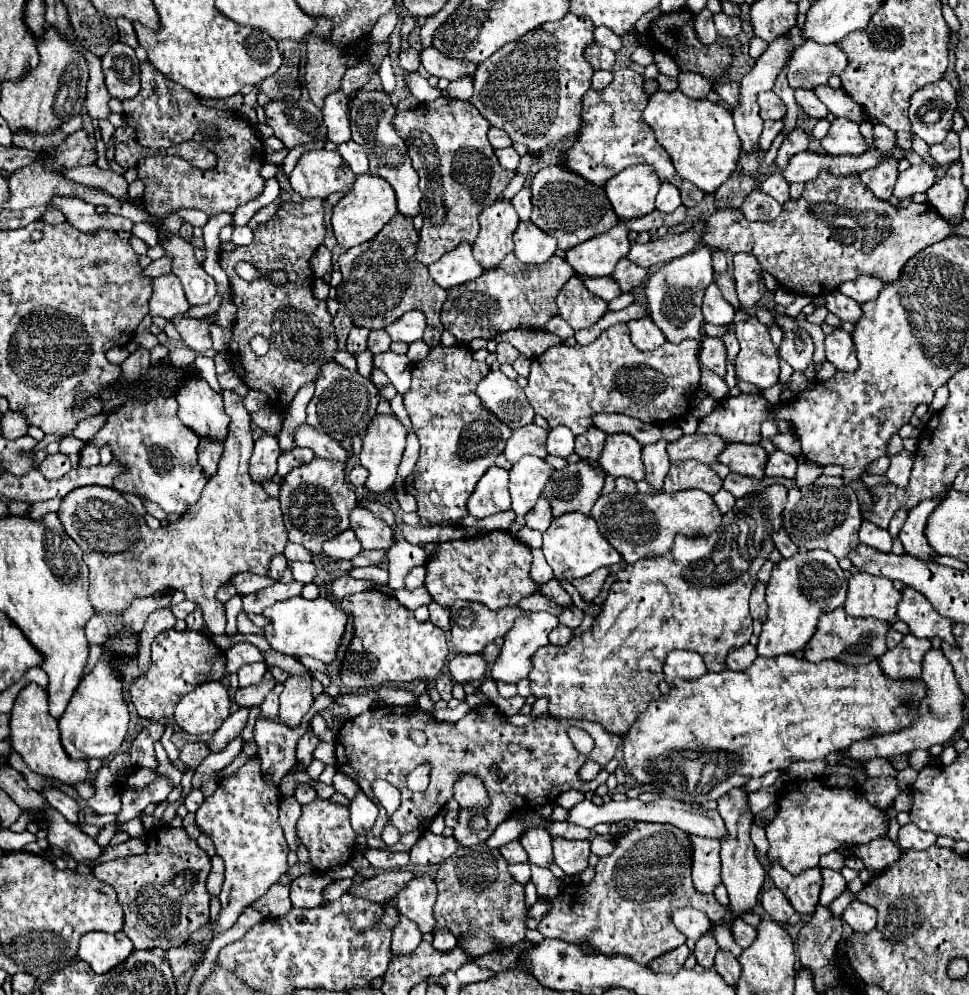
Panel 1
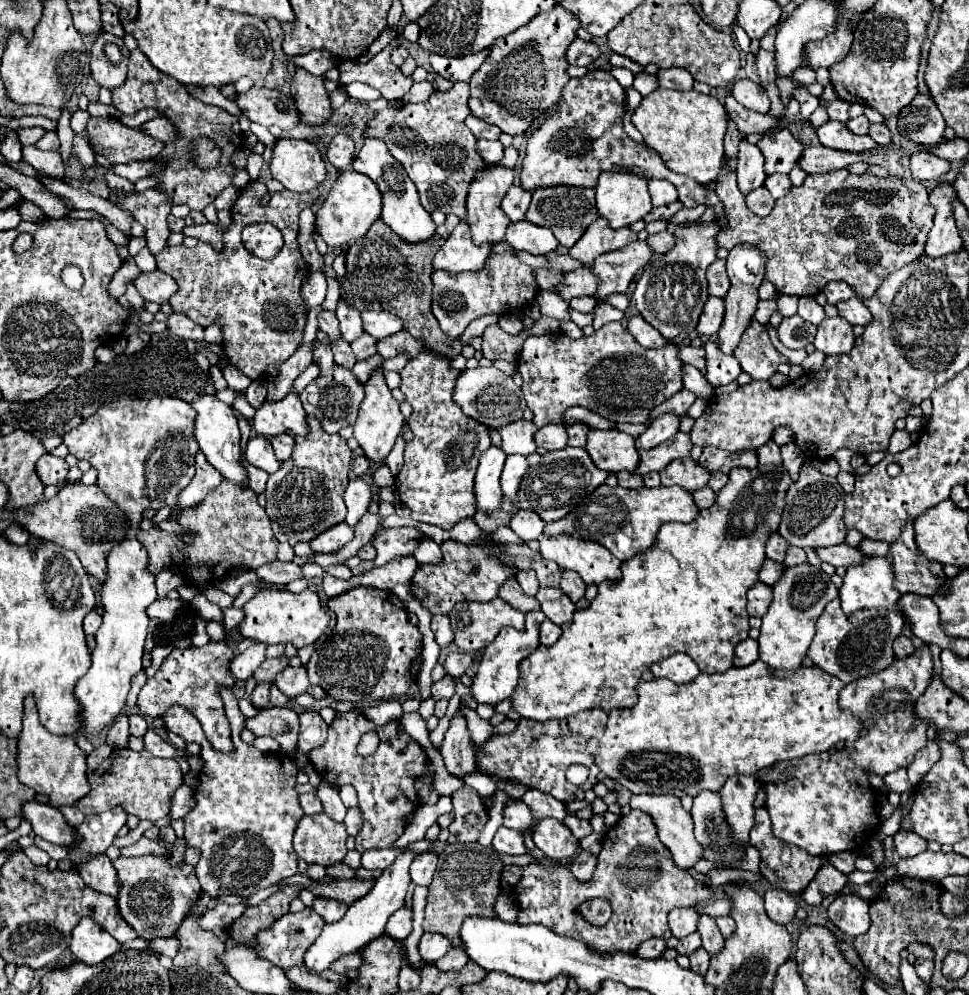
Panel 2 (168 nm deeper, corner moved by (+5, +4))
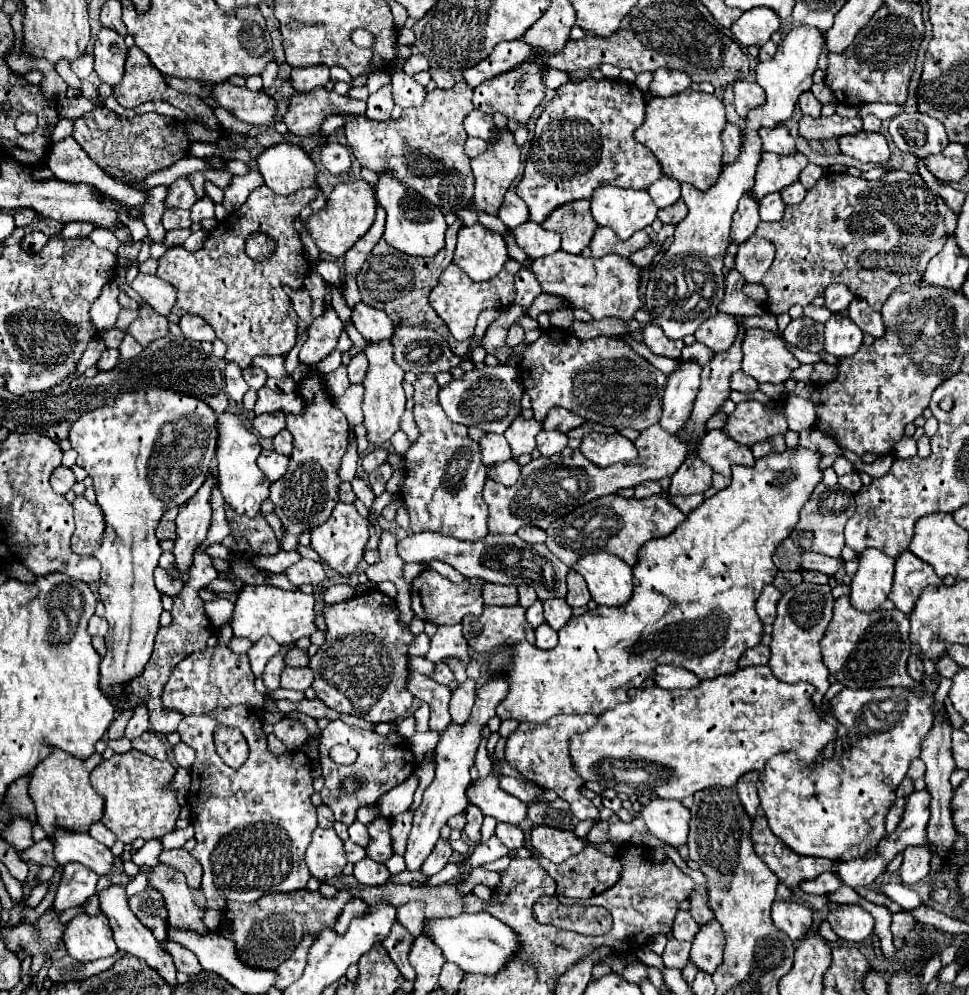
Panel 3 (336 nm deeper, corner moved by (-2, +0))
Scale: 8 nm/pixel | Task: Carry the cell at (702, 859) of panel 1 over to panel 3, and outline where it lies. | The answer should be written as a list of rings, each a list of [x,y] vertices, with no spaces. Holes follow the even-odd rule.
[[[652,798],[647,805],[634,802],[633,808],[635,811],[643,812],[643,820],[649,832],[659,840],[675,848],[687,844],[689,810],[679,800]]]

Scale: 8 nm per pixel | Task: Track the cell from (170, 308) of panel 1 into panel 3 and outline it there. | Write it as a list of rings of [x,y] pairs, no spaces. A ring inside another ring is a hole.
[[[137,274],[137,278],[131,282],[131,288],[143,298],[145,304],[149,304],[157,314],[167,316],[175,304],[175,288],[167,282],[163,282],[157,276],[149,274]]]

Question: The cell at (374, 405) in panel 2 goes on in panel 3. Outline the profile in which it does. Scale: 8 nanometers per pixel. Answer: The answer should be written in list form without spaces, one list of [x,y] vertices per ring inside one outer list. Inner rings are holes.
[[[381,340],[375,344],[367,344],[365,356],[369,360],[367,374],[363,380],[365,398],[363,398],[363,414],[365,414],[365,426],[367,426],[367,438],[375,446],[381,446],[383,442],[389,442],[389,438],[399,430],[399,420],[405,412],[405,392],[403,392],[403,376],[405,372],[397,366],[393,360],[393,346],[391,340]]]

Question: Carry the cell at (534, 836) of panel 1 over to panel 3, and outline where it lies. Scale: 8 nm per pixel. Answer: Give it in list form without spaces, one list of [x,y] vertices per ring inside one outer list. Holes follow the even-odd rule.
[[[499,738],[497,746],[495,746],[493,768],[491,768],[489,776],[479,778],[477,782],[471,782],[469,788],[467,788],[467,798],[485,816],[493,816],[499,822],[513,822],[513,824],[519,826],[527,816],[527,806],[521,800],[513,798],[511,794],[505,794],[505,790],[501,790],[499,775],[517,779],[523,779],[523,777],[516,769],[511,768],[505,762],[503,750],[505,750],[505,738]]]

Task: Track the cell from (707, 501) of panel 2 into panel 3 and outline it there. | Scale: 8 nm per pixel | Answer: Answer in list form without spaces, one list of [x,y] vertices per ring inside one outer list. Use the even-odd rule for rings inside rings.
[[[665,494],[665,498],[675,504],[679,510],[685,510],[685,514],[689,514],[691,510],[695,510],[701,502],[703,502],[703,494],[693,494],[693,496],[675,496],[675,494]]]

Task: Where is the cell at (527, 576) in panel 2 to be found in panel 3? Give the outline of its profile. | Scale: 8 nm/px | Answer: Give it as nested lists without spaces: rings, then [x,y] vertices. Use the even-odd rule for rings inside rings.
[[[519,586],[517,592],[519,592],[519,606],[523,608],[529,608],[537,600],[537,594],[531,586]]]

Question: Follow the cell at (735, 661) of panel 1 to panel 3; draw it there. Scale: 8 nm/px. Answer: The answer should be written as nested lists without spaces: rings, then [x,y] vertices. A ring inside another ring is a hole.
[[[759,644],[755,648],[749,648],[743,652],[741,660],[739,660],[739,668],[745,668],[745,666],[757,666],[757,664],[767,664],[769,662],[769,648]]]

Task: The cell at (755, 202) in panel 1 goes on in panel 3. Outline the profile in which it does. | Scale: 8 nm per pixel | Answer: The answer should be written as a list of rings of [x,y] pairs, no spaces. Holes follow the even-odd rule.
[[[773,192],[759,202],[759,214],[761,214],[761,220],[765,220],[765,222],[781,220],[783,210],[785,210],[785,204],[783,204],[779,192]]]

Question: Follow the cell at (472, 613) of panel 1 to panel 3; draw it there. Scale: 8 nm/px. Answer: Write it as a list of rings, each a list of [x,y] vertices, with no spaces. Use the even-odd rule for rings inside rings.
[[[485,606],[481,616],[465,616],[461,626],[465,640],[477,652],[495,652],[519,640],[527,640],[529,644],[535,642],[533,628],[521,606]]]

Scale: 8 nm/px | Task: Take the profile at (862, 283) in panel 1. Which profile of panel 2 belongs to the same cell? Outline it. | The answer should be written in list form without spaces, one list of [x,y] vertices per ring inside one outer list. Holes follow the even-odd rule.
[[[838,280],[826,284],[824,294],[828,296],[828,302],[830,302],[830,304],[836,304],[838,300],[856,298],[856,296],[854,296],[854,288],[852,288],[852,286],[846,286],[846,282],[838,282]]]

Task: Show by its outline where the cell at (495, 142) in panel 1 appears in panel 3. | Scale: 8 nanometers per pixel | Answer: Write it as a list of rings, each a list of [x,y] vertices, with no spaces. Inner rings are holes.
[[[473,110],[471,114],[467,114],[465,122],[465,132],[469,136],[477,136],[477,138],[483,138],[483,140],[489,140],[493,138],[493,118],[491,114],[481,114],[481,110]]]

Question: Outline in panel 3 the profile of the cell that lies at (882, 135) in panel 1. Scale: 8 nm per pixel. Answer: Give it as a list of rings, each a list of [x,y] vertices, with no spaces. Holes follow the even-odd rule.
[[[839,114],[833,116],[801,116],[799,120],[799,136],[805,140],[827,140],[839,138],[847,134],[857,134],[861,130],[861,118],[843,118]]]

